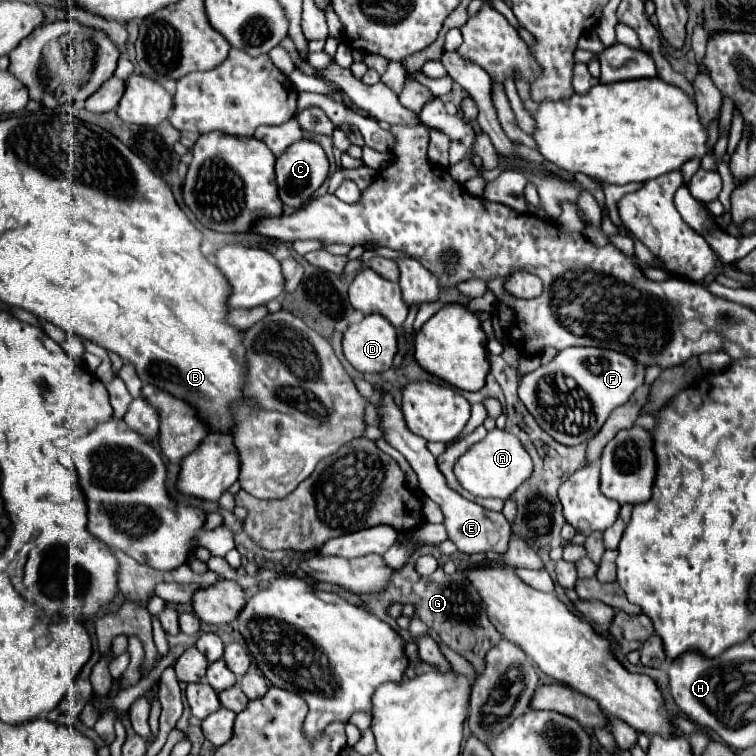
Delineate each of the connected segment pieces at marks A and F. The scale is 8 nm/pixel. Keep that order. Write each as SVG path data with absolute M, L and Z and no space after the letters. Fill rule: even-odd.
M493 428L485 440L473 444L453 466L453 472L459 480L459 484L471 492L473 496L485 496L485 498L509 498L533 472L533 462L525 448L521 446L519 438L509 434L507 430Z
M565 348L561 350L553 362L545 364L545 366L539 366L535 372L527 374L521 378L521 384L519 384L519 398L521 402L525 404L525 408L531 412L531 416L537 420L537 424L551 436L555 438L557 442L565 444L565 446L577 446L577 444L583 444L583 442L589 442L599 430L601 426L605 424L605 420L609 418L609 414L617 408L617 406L623 406L631 394L645 382L645 366L641 366L641 362L633 362L633 358L621 354L621 352L615 352L615 350L605 350L605 348ZM565 380L569 380L571 384L575 384L573 388L583 388L583 392L591 404L581 404L581 400L577 402L577 392L573 394L571 388L565 386ZM547 382L553 382L555 388L559 390L559 394L547 394L545 388L547 388Z

